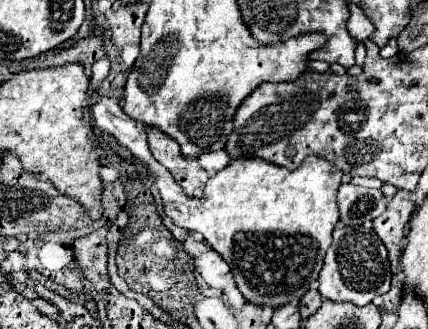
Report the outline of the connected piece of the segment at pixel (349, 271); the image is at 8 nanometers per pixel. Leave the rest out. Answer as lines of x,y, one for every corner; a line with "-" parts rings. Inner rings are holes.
337,227
333,243
327,251
325,265
319,273
319,293
329,301
351,301
367,305
373,297
387,293
391,287
391,269
387,249
373,229
363,227

